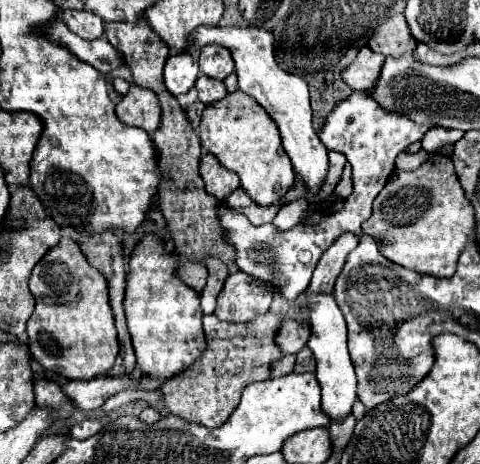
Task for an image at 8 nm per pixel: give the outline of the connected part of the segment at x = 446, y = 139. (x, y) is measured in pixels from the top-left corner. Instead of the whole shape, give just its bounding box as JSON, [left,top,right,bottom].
[422,127,462,154]

